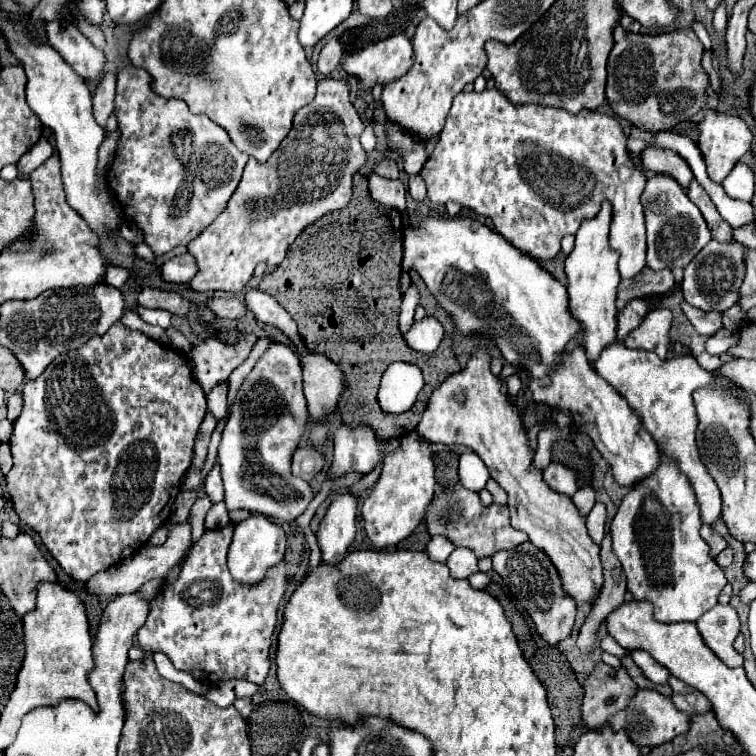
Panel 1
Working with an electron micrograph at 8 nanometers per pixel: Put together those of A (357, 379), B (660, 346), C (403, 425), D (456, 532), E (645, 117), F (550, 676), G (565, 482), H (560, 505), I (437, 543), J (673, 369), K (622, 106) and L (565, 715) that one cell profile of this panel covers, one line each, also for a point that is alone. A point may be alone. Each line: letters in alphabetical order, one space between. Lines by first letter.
A C
B
D
E K
F L
G
H
I
J

